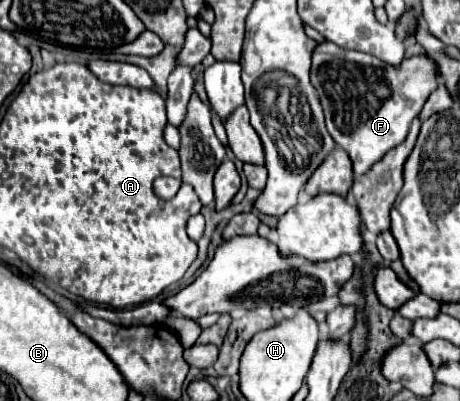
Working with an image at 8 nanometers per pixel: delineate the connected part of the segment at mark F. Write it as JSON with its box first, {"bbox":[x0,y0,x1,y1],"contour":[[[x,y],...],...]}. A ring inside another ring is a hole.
{"bbox":[311,40,437,176],"contour":[[[327,40],[313,50],[311,84],[325,112],[325,126],[335,144],[349,154],[355,176],[365,174],[405,140],[411,120],[437,88],[435,62],[429,58],[409,58],[403,60],[403,66],[393,68],[371,54],[345,50]]]}

